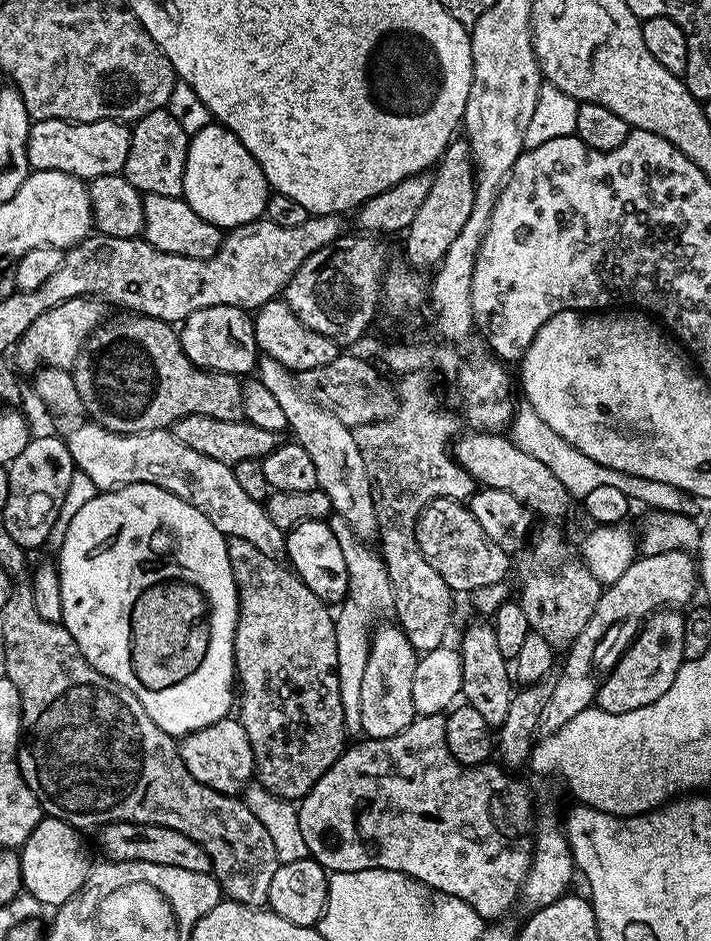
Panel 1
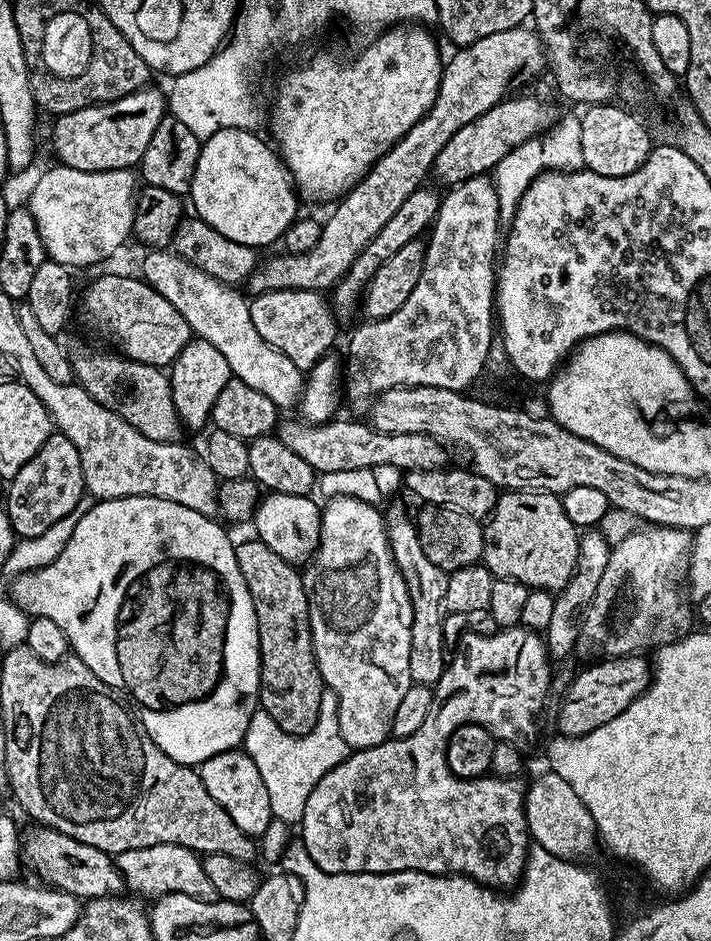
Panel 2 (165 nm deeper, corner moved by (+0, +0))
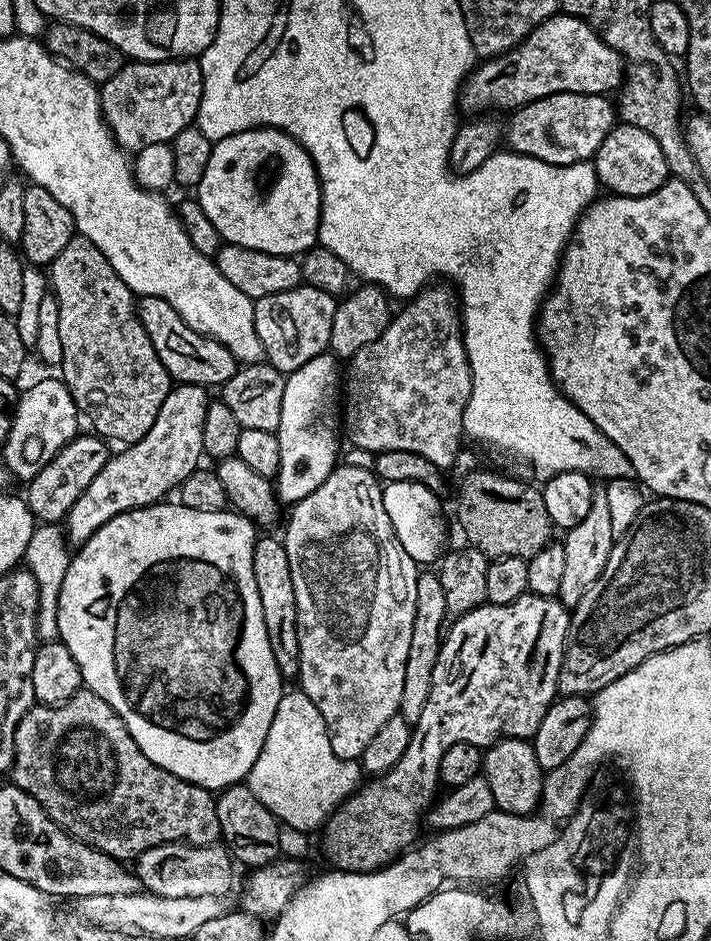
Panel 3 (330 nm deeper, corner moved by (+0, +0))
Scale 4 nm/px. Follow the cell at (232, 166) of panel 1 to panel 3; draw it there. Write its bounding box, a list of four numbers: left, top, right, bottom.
[198,128,320,258]

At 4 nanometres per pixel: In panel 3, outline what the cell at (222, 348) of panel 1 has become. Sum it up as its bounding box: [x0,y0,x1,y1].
[62,383,210,546]

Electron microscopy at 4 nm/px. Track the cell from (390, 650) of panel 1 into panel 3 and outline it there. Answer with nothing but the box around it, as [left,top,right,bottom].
[282,464,418,761]

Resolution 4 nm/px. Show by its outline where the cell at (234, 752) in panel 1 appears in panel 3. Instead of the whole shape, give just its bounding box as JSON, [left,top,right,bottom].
[216,783,282,869]

